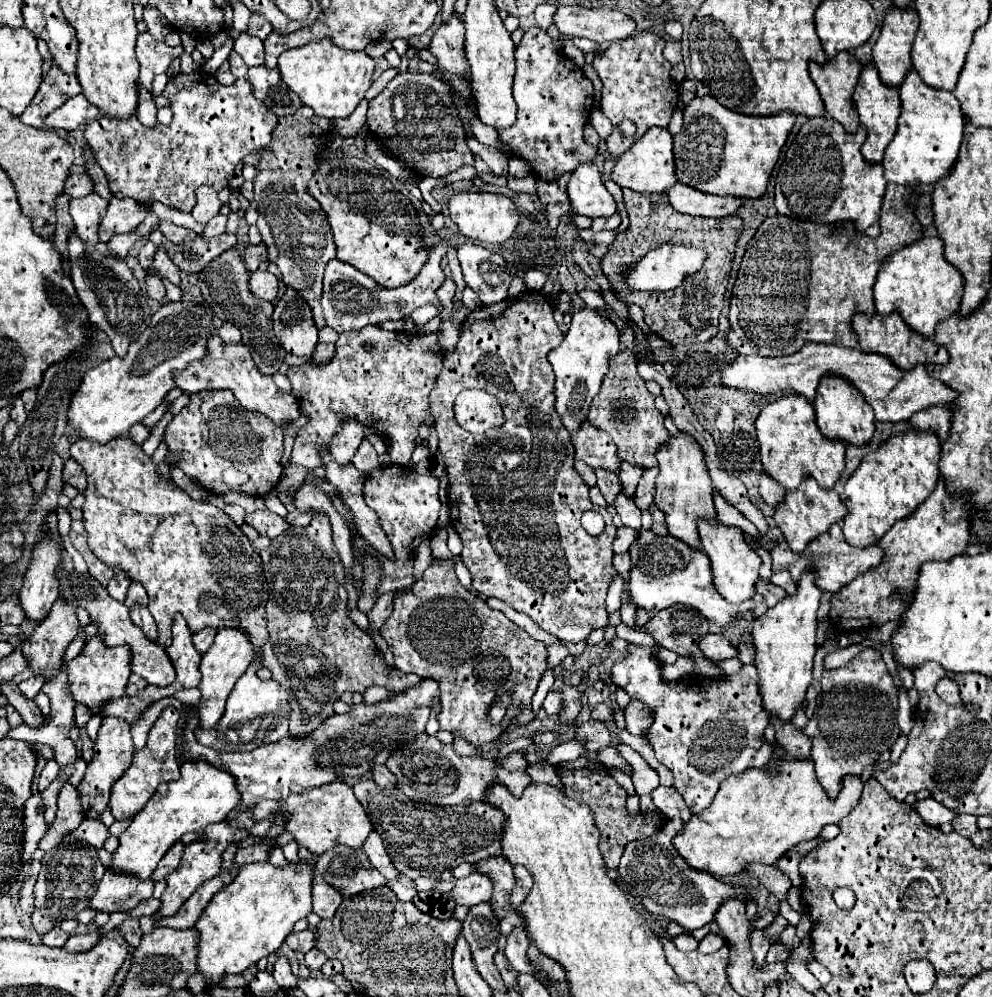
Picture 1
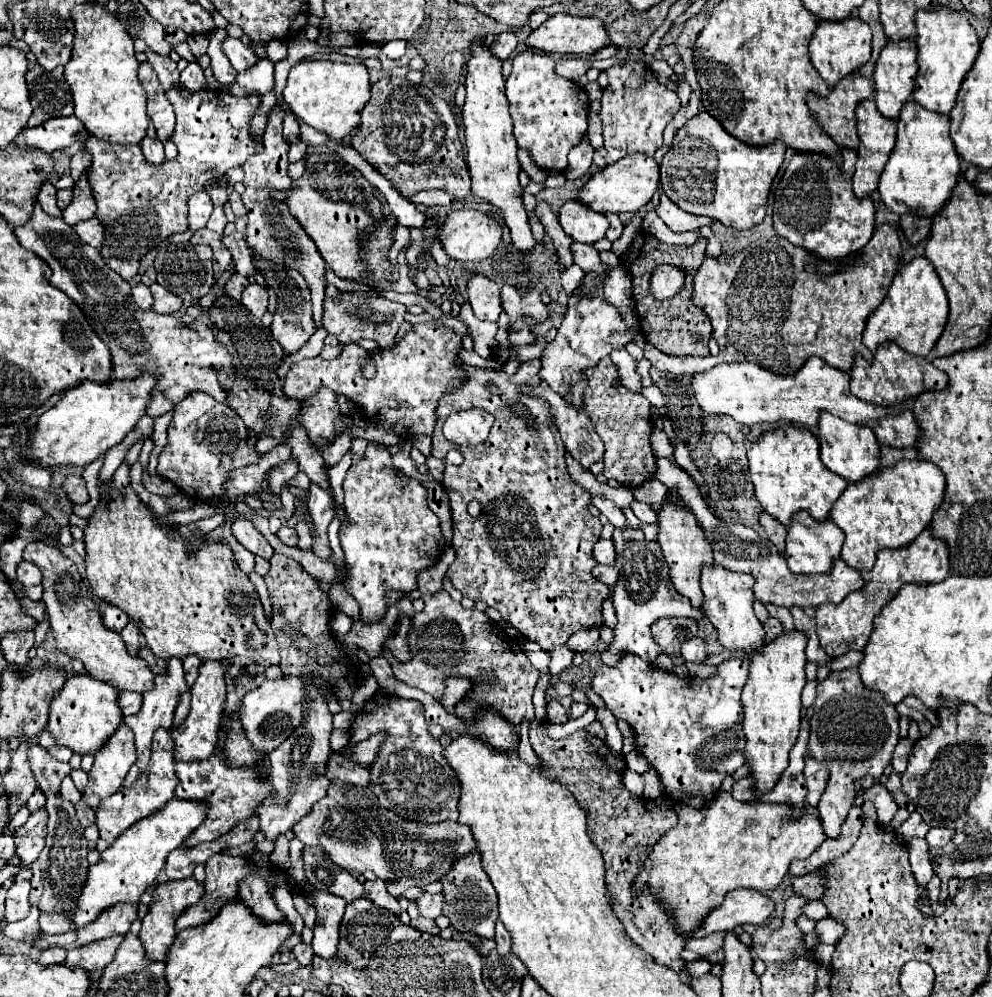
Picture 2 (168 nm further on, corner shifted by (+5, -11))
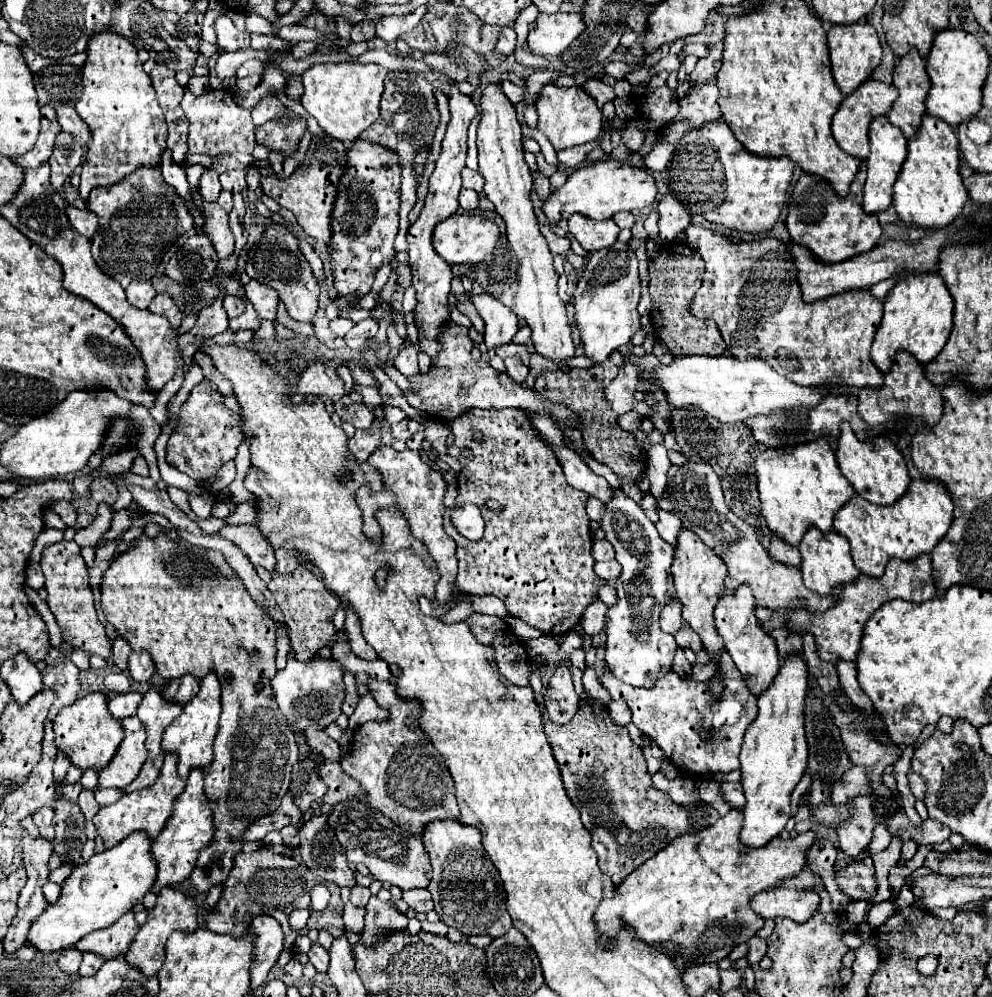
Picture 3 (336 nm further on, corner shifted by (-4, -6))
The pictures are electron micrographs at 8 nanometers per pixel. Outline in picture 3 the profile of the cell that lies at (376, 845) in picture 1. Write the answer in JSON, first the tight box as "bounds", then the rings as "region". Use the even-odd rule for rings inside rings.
{"bounds":[361,894,407,946],"region":[[[377,894],[369,898],[369,904],[365,906],[365,930],[367,934],[361,934],[365,946],[373,946],[375,938],[379,934],[385,934],[387,930],[405,930],[407,928],[407,916],[399,912],[393,904],[393,900],[381,900]]]}

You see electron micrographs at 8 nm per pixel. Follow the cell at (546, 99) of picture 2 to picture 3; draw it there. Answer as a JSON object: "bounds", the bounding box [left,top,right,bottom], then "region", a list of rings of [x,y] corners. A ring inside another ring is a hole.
{"bounds":[535,86,603,150],"region":[[[545,86],[539,94],[535,108],[537,108],[537,116],[539,116],[537,128],[549,138],[549,142],[553,144],[555,150],[563,150],[563,148],[571,148],[571,146],[589,142],[589,140],[597,138],[601,132],[603,114],[595,106],[595,100],[581,86],[568,88]]]}

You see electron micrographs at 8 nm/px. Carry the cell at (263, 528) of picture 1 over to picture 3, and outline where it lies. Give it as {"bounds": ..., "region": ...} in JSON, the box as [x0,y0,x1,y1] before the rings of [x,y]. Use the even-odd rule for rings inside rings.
{"bounds":[219,524,275,570],"region":[[[239,524],[239,526],[225,526],[219,530],[219,534],[233,544],[237,544],[243,554],[247,554],[253,562],[253,566],[263,566],[267,570],[275,568],[275,550],[265,538],[255,530],[253,524]]]}

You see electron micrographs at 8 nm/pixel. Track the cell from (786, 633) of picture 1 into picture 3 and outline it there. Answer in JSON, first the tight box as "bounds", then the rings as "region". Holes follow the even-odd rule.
{"bounds":[741,654,809,846],"region":[[[791,654],[791,658],[783,658],[783,664],[773,678],[771,686],[763,690],[757,698],[759,704],[759,714],[751,722],[751,726],[745,732],[743,746],[741,746],[741,784],[745,790],[745,820],[741,828],[741,842],[747,846],[765,846],[771,838],[779,836],[791,818],[791,808],[789,808],[789,794],[793,788],[799,784],[805,766],[807,766],[807,738],[805,738],[805,718],[803,718],[803,702],[809,692],[809,672],[805,666],[805,660],[799,658],[799,654]]]}

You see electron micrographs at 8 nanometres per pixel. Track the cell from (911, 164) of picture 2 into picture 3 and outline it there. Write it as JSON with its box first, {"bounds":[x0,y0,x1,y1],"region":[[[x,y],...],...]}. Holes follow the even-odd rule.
{"bounds":[893,114,967,228],"region":[[[925,114],[915,138],[909,140],[907,158],[901,166],[899,178],[895,180],[893,206],[899,214],[899,218],[909,226],[943,228],[943,226],[951,224],[957,216],[961,216],[965,200],[967,200],[967,188],[963,186],[963,176],[959,174],[959,140],[957,140],[955,128],[947,126],[947,122],[943,122],[941,118],[931,118],[931,114]]]}

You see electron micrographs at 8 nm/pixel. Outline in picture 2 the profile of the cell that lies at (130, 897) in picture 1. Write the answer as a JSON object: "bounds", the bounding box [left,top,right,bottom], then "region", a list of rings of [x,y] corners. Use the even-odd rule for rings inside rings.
{"bounds":[76,903,136,947],"region":[[[118,903],[118,907],[112,907],[110,911],[104,911],[104,915],[98,915],[90,927],[82,927],[78,931],[76,947],[112,937],[112,935],[126,935],[130,931],[130,925],[136,921],[136,905],[134,903]]]}

